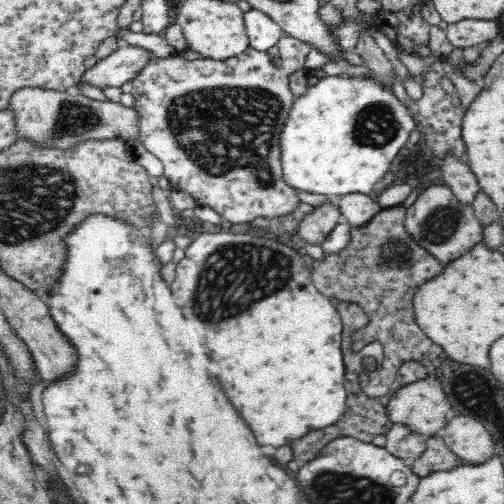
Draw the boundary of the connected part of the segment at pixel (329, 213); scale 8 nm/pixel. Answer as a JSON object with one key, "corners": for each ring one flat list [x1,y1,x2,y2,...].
{"corners":[[332,203,314,208,300,222,297,234,307,244,321,246,335,226,340,224,338,222,340,215,339,207]]}

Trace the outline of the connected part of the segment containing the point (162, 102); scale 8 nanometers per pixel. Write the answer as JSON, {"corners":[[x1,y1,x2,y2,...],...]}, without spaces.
{"corners":[[288,34,282,36,278,42,278,49,280,49,279,62,280,68,270,63,270,58,267,52,259,52,248,46,246,52,243,54,228,58,224,61,216,61,213,59,206,60,186,60,178,56,171,55,168,58,157,58,157,56,149,52,148,62,144,62,144,68,131,81,125,82,121,86,123,92,130,92,134,96,134,109,139,117,140,127,138,139,148,152,151,152,162,162,163,174,168,178,172,189,188,192,201,207,206,206,215,213,220,215,220,220,242,224,243,222,252,222,258,217,263,219,275,219,278,217,287,217,291,215,301,204,302,201,298,197,298,192,286,184,283,179,283,172,281,167,281,150,280,150,280,133,288,119,288,114,292,108,296,96,290,91,290,75,301,68,306,68,306,58,312,52,313,48,306,42,301,42]]}

